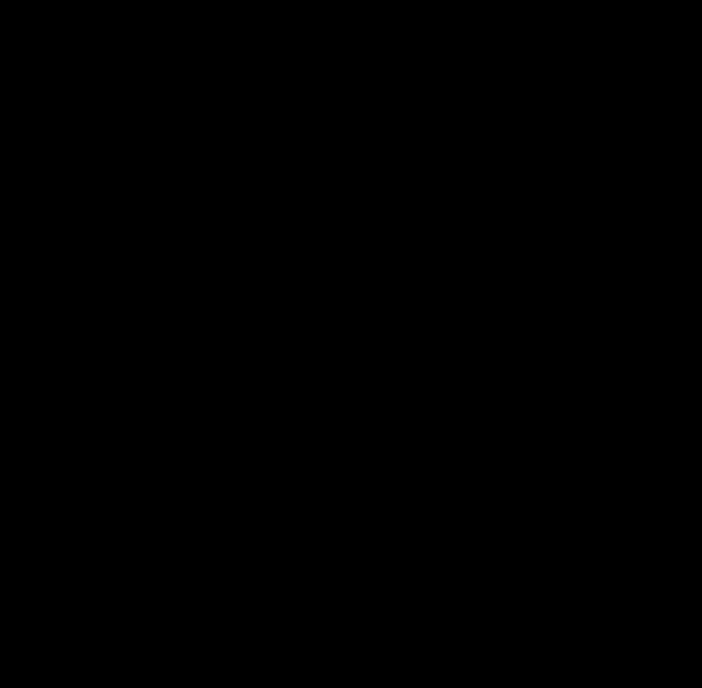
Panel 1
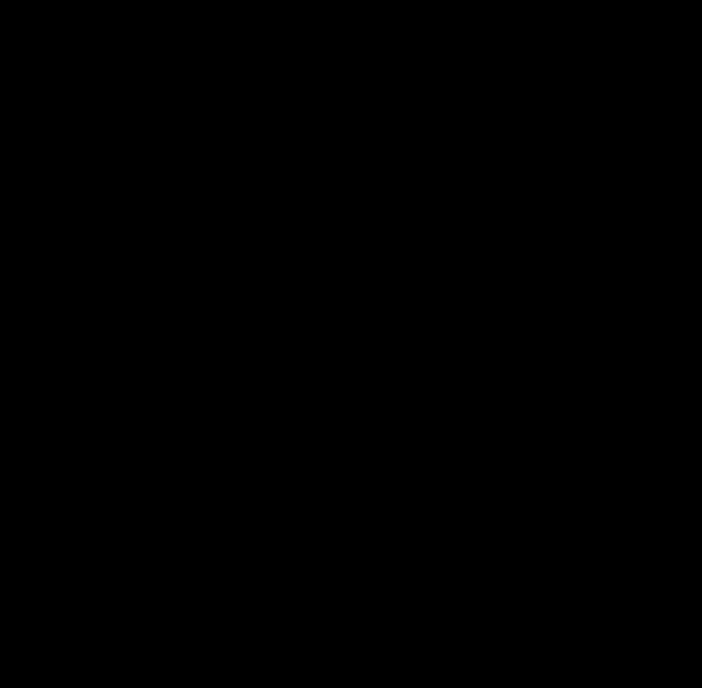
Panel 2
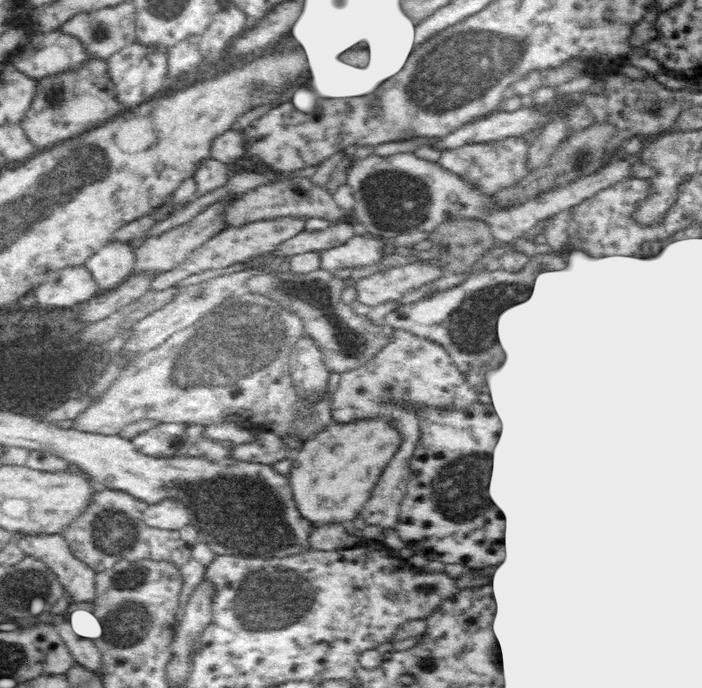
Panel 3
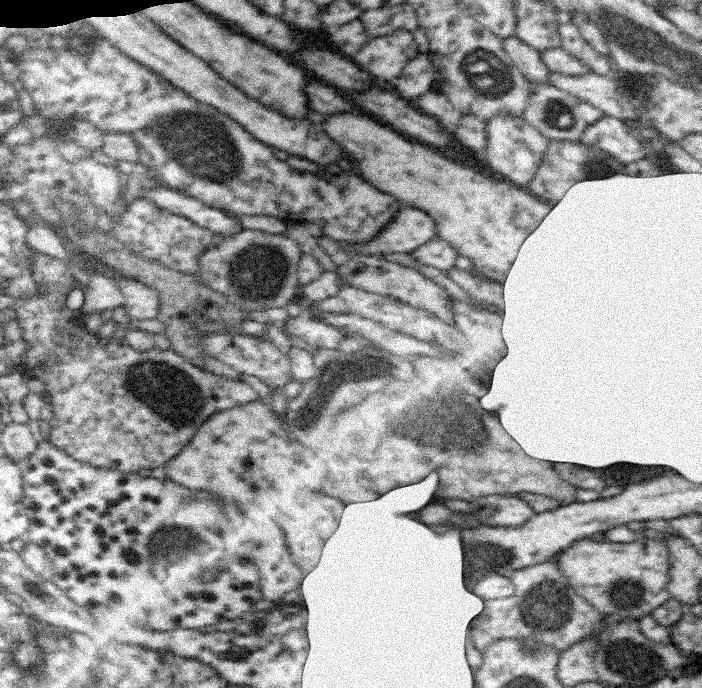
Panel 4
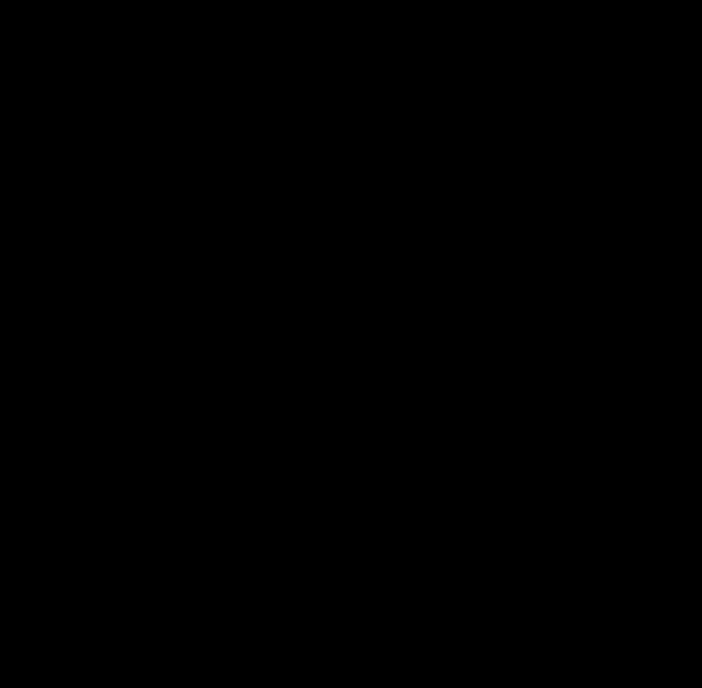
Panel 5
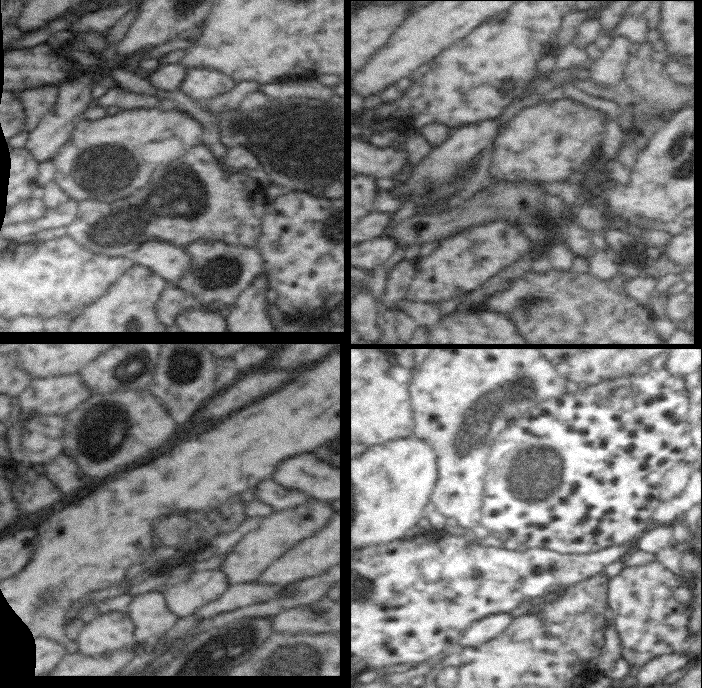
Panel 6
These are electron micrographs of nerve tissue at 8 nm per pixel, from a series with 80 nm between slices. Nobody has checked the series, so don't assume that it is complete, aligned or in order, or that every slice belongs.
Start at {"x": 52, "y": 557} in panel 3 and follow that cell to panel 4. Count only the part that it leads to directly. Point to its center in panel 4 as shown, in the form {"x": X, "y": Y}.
{"x": 576, "y": 666}

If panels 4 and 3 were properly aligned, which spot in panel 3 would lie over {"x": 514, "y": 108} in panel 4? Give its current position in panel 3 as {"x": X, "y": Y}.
{"x": 147, "y": 25}

